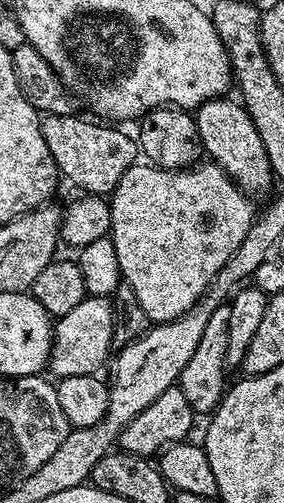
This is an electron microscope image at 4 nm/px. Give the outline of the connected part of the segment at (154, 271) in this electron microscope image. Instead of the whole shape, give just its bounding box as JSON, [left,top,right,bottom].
[111,162,255,324]

